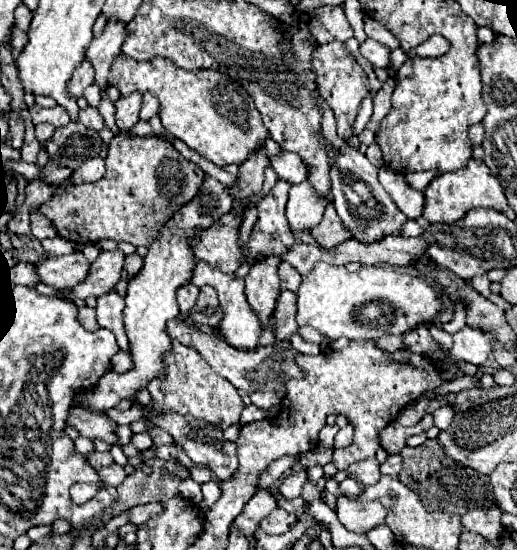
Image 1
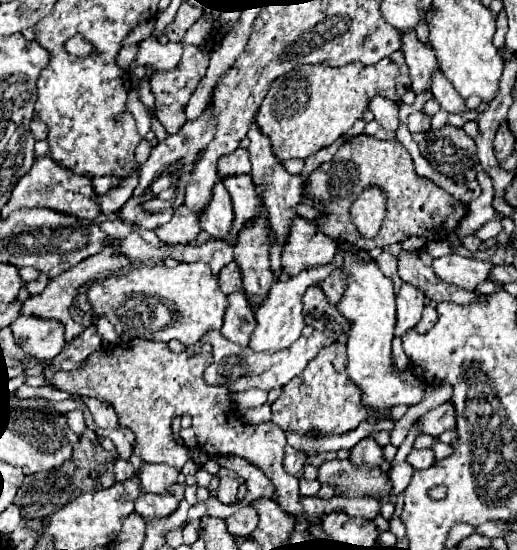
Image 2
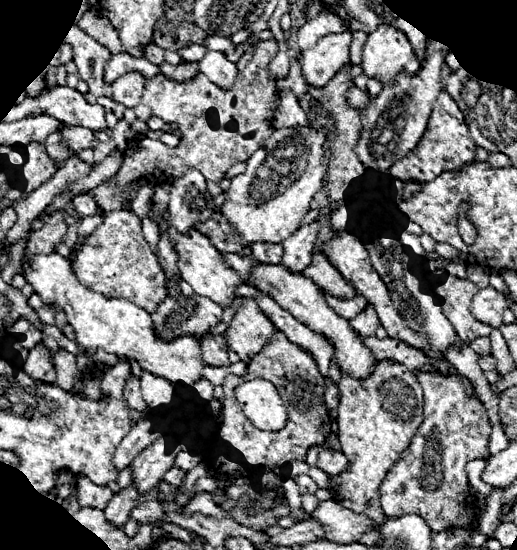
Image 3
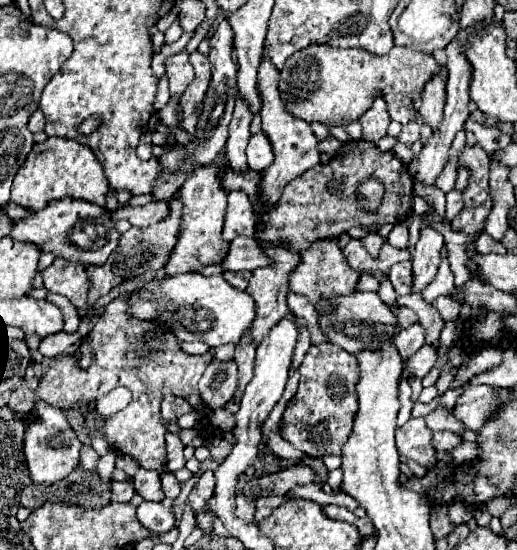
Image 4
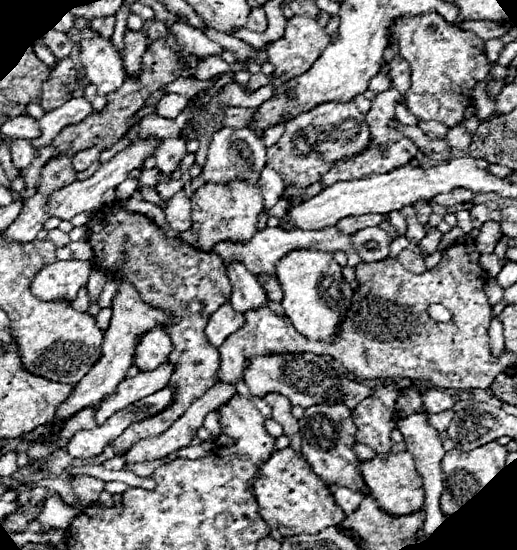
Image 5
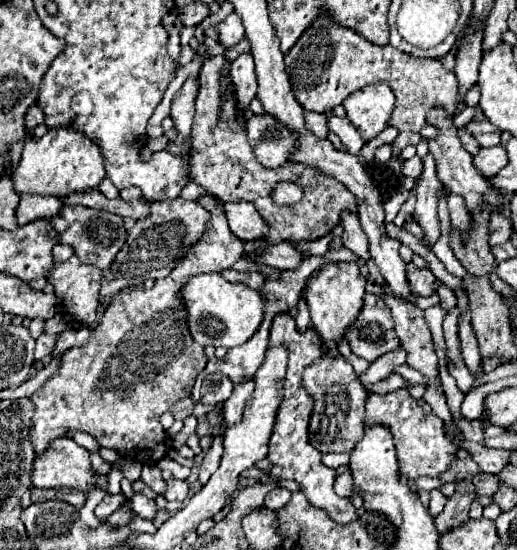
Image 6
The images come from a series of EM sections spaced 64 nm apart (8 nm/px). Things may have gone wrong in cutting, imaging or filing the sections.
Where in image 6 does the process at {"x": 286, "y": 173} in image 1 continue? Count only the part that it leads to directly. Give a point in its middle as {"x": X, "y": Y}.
{"x": 271, "y": 146}

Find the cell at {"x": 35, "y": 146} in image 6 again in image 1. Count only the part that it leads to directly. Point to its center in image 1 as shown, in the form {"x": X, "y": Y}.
{"x": 447, "y": 199}

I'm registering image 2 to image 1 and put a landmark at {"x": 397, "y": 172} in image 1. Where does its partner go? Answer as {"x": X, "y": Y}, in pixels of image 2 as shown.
{"x": 119, "y": 172}

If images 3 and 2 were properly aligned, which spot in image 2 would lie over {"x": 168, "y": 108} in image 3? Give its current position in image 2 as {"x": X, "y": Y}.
{"x": 161, "y": 438}

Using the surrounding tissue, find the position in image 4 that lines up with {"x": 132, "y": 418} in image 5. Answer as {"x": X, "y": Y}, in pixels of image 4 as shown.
{"x": 219, "y": 88}

